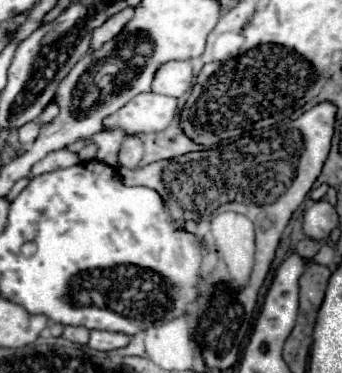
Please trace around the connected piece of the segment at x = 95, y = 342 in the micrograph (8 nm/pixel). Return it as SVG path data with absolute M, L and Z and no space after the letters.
M92 331L90 333L90 341L88 347L90 349L98 349L98 351L112 351L112 349L120 349L126 347L130 341L128 335L124 333L112 333L112 331Z

